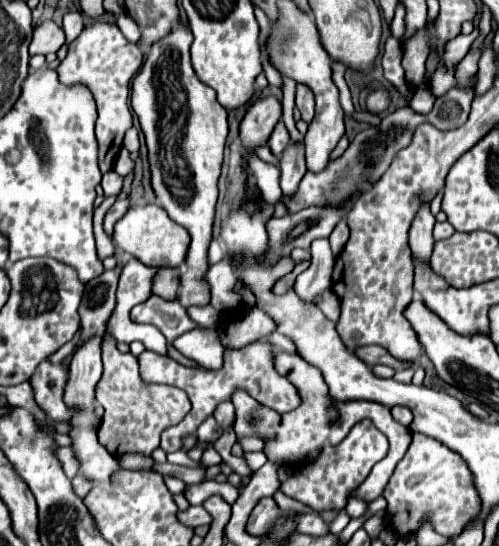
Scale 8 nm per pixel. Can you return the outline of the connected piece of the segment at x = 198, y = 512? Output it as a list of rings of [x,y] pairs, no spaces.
[[[190,505],[186,511],[178,511],[178,519],[184,523],[184,525],[190,525],[190,527],[198,527],[200,525],[206,525],[212,521],[212,515],[208,515],[208,511],[204,507],[194,507]]]

